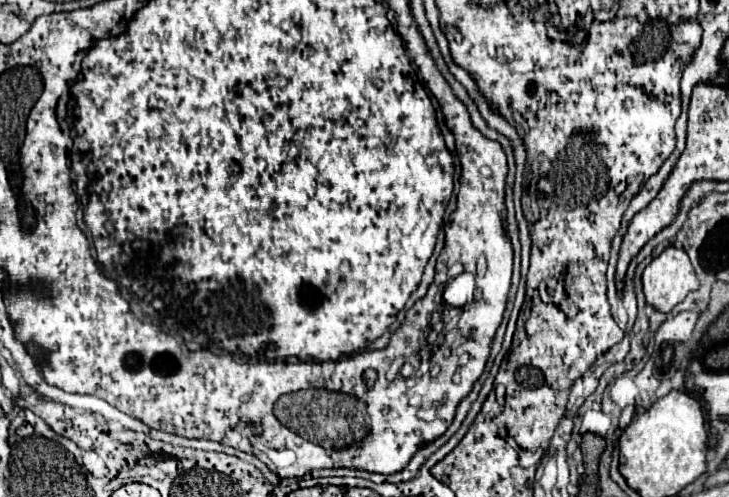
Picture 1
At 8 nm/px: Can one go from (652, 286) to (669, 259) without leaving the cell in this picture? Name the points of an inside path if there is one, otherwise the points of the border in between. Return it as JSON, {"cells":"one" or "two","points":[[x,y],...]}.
{"cells":"one","points":[[666,275]]}

